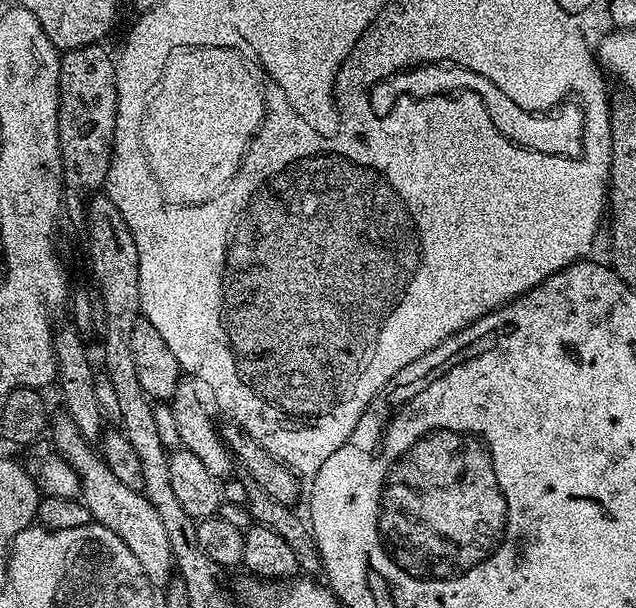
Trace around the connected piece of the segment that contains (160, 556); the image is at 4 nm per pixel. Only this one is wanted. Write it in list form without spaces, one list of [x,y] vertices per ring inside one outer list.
[[[62,418],[56,425],[53,423],[50,437],[58,455],[66,458],[66,462],[70,462],[74,470],[78,470],[79,499],[83,500],[90,510],[93,521],[106,530],[118,534],[118,538],[126,542],[130,554],[138,558],[138,566],[142,566],[153,589],[167,588],[174,575],[170,541],[166,539],[166,530],[162,526],[162,521],[158,519],[154,506],[150,506],[143,491],[126,486],[126,482],[120,481],[114,475],[114,470],[110,470],[110,466],[104,461],[103,455],[94,447],[93,441],[87,440],[69,418]]]

